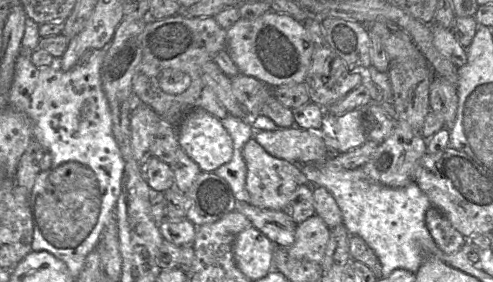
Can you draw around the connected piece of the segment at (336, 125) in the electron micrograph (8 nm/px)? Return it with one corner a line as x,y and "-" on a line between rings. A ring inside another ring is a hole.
360,108
339,116
324,114
323,130
338,141
338,152
346,152
359,147
366,140
364,117

